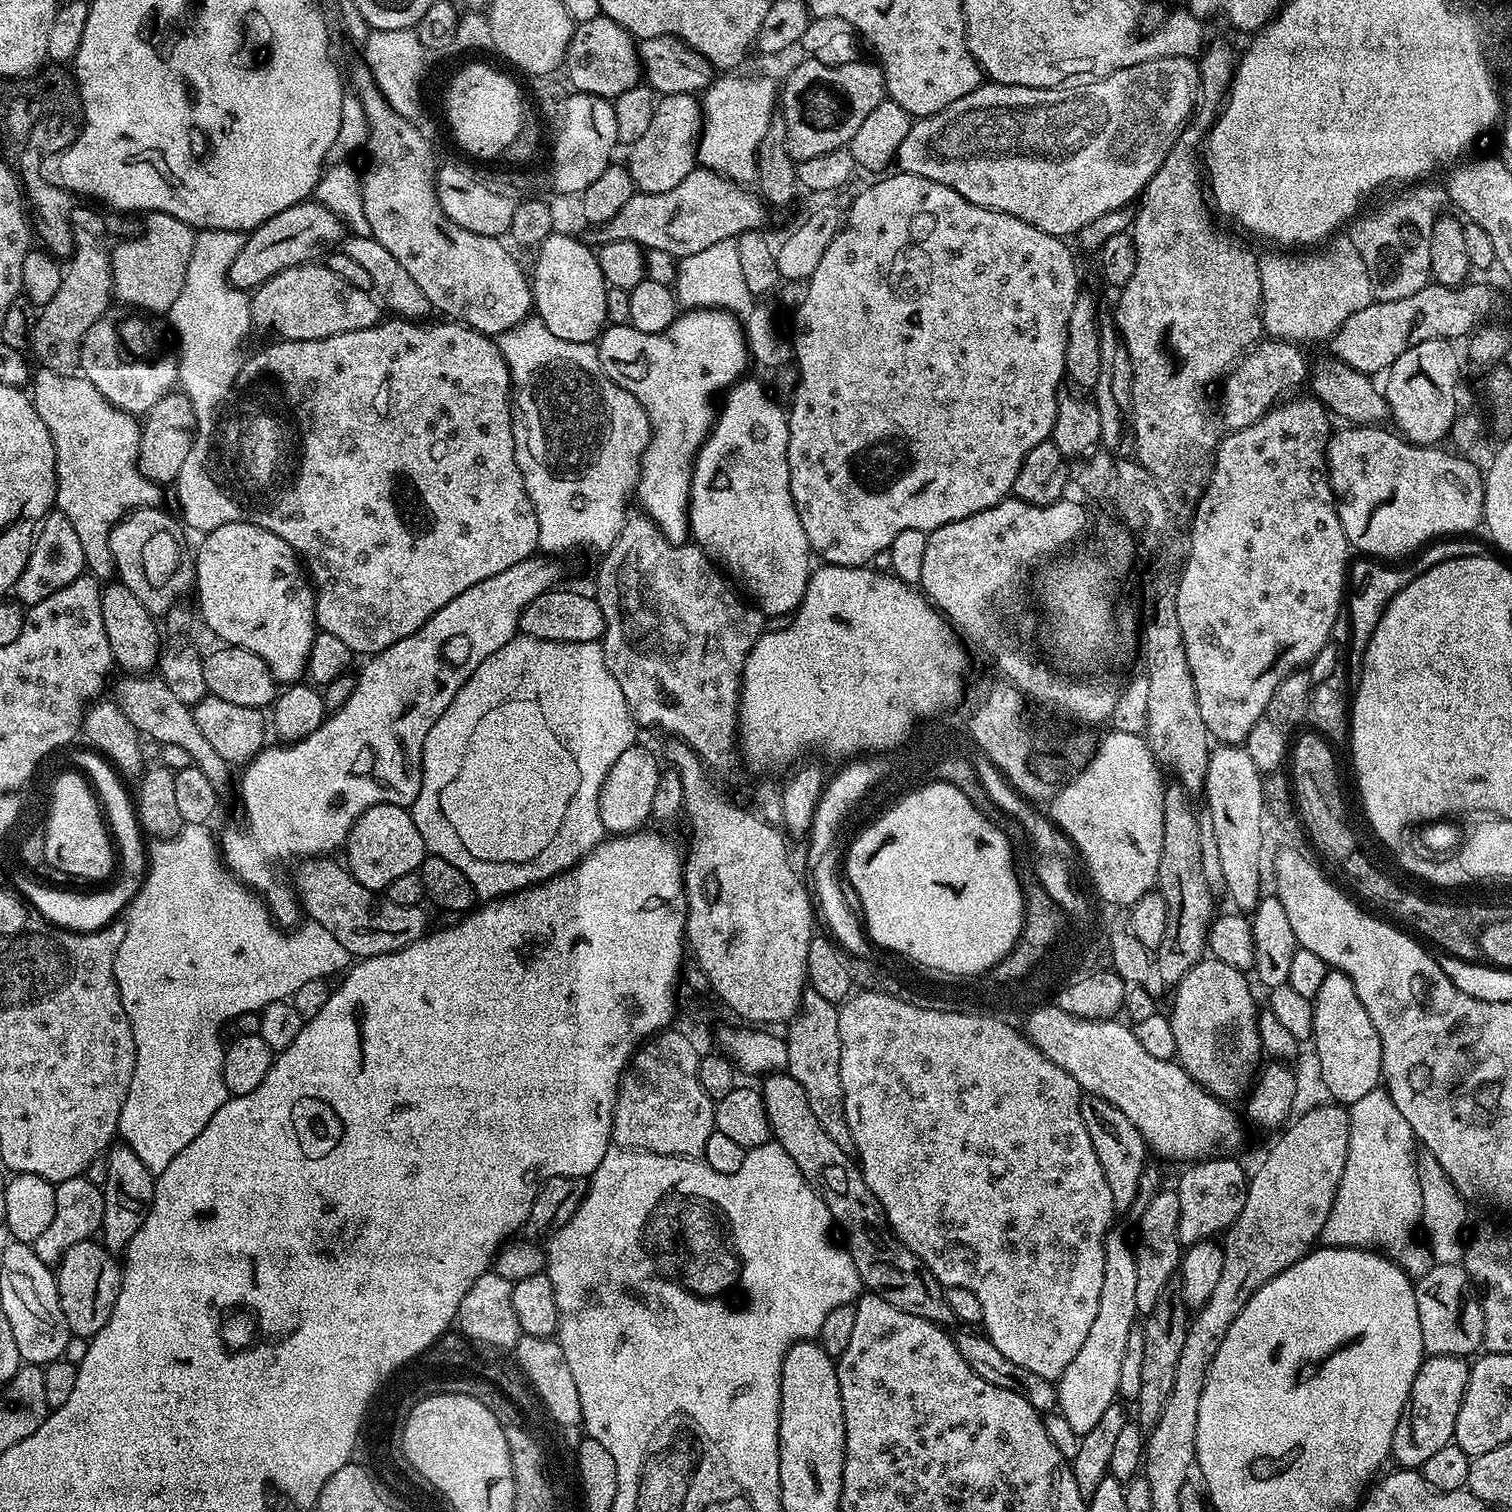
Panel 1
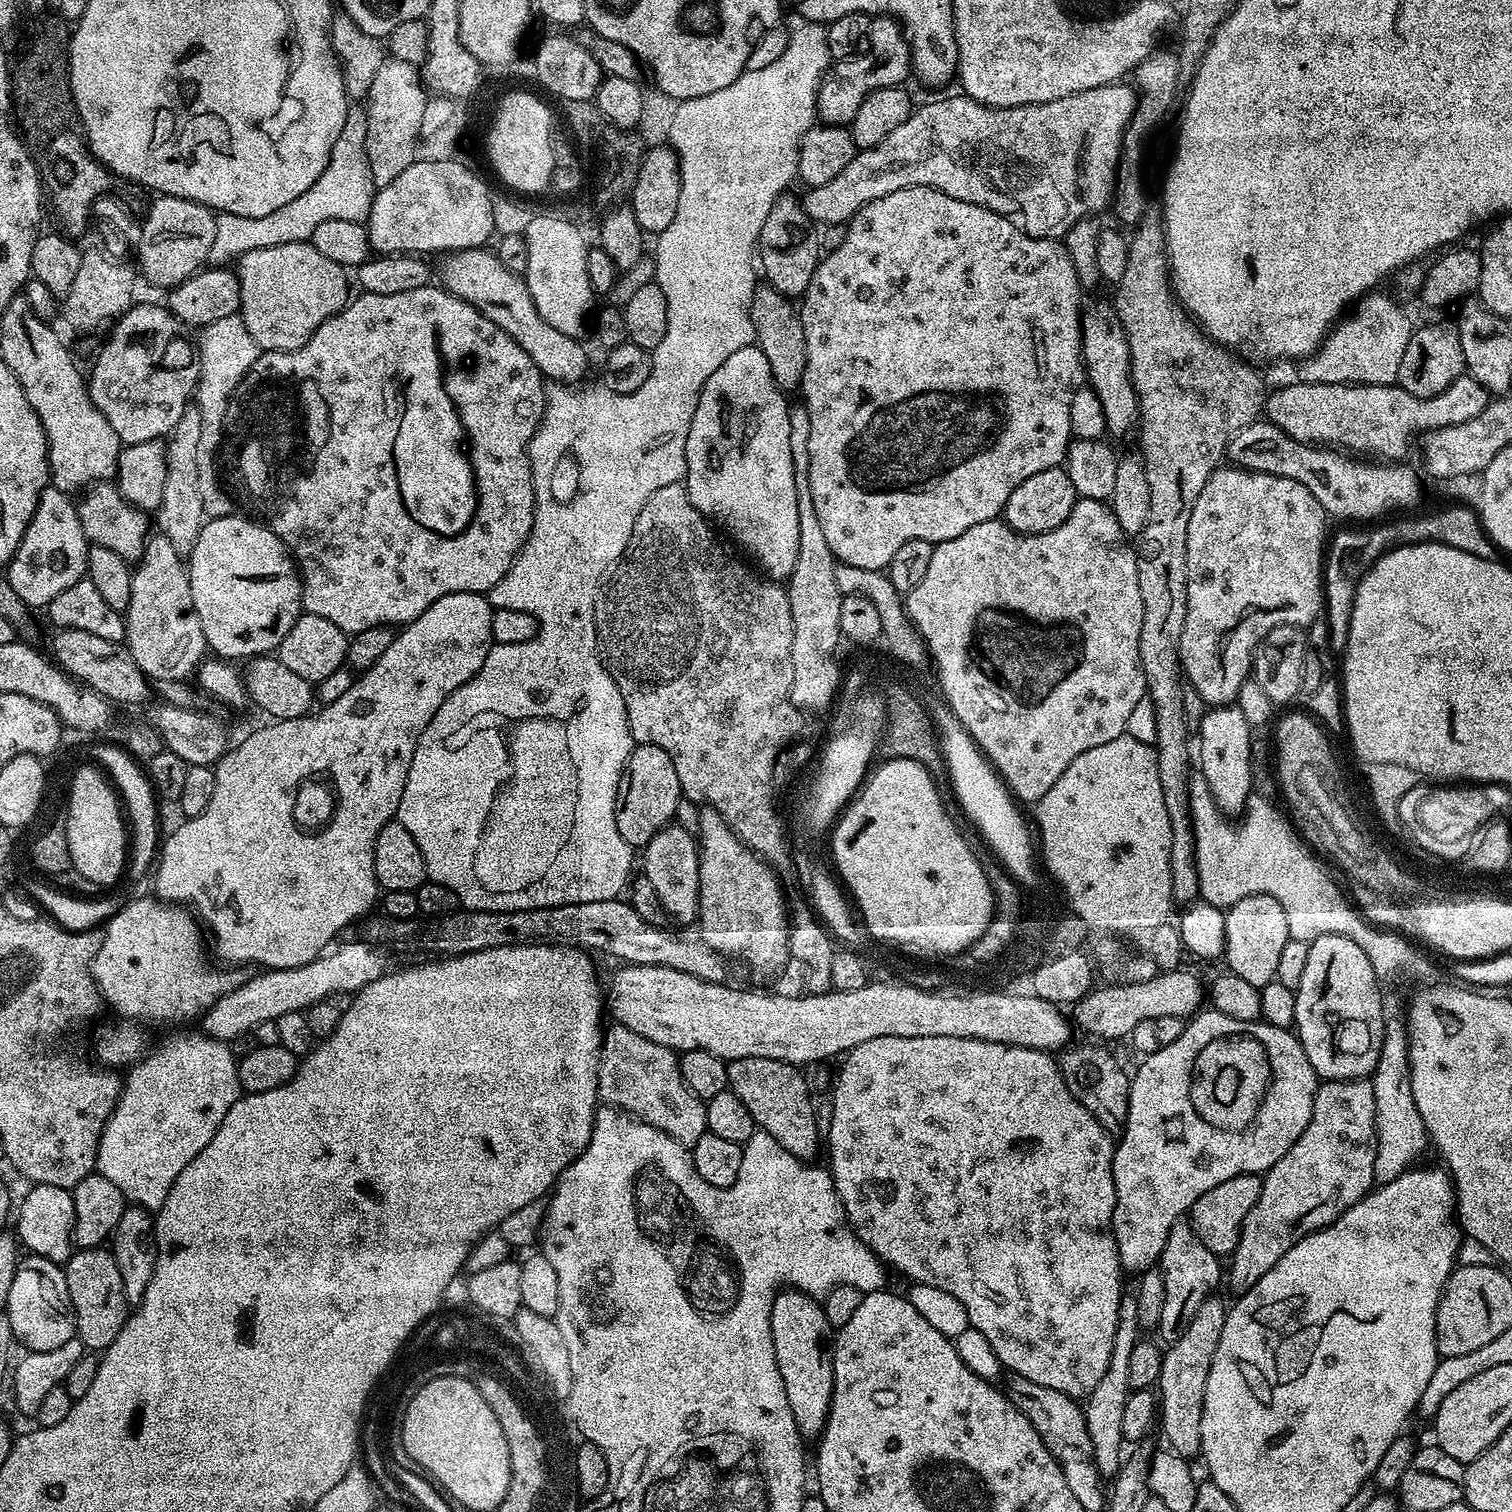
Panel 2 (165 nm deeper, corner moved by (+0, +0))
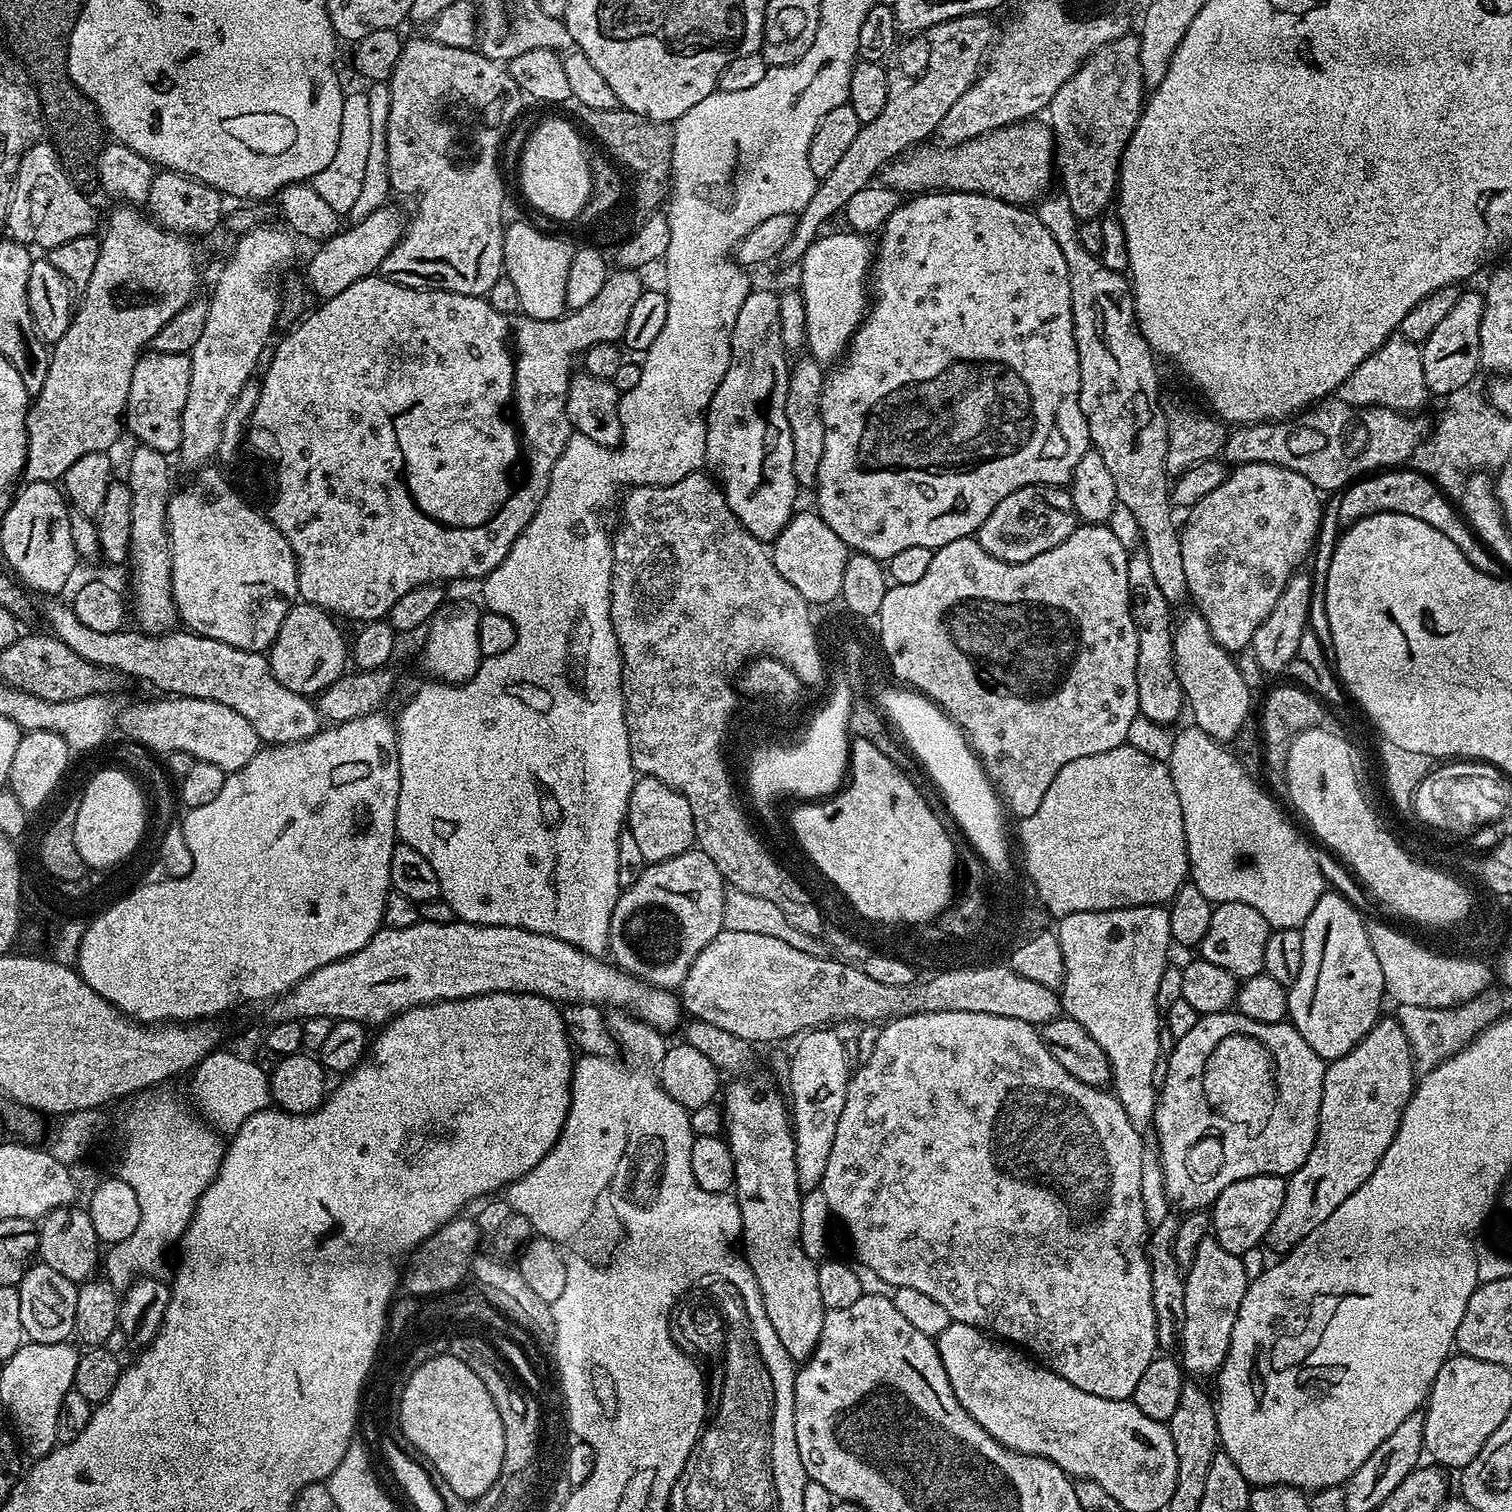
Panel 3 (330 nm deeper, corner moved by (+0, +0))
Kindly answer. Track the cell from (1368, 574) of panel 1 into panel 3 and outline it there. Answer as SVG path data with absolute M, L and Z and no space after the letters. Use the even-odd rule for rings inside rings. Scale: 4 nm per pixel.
M1401 466L1395 470L1381 470L1375 474L1365 475L1359 482L1353 483L1339 497L1338 518L1340 524L1344 526L1379 512L1410 514L1410 518L1422 518L1422 522L1430 522L1434 530L1442 530L1442 534L1446 534L1446 538L1450 538L1450 542L1454 542L1454 546L1458 546L1458 550L1466 554L1470 566L1491 576L1500 576L1502 572L1500 560L1476 536L1464 516L1455 507L1452 509L1452 504L1447 499L1449 497L1430 477L1413 471L1408 466Z

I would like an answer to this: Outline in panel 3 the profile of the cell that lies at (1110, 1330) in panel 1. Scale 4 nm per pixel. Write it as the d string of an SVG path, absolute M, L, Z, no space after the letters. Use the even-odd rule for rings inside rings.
M1235 1010L1201 1016L1198 1023L1183 1036L1175 1041L1173 1053L1169 1058L1169 1069L1163 1083L1159 1085L1156 1097L1156 1112L1152 1116L1152 1128L1156 1132L1156 1144L1160 1157L1160 1169L1164 1175L1162 1181L1164 1195L1169 1201L1171 1199L1178 1207L1184 1208L1185 1213L1198 1212L1207 1209L1230 1186L1230 1182L1238 1182L1242 1178L1254 1178L1255 1176L1283 1176L1292 1175L1306 1162L1310 1150L1316 1144L1316 1131L1320 1125L1320 1107L1322 1106L1322 1086L1324 1085L1324 1069L1326 1062L1298 1034L1298 1030L1291 1023L1281 1022L1278 1024L1267 1024L1266 1022L1254 1022L1250 1018L1240 1015Z

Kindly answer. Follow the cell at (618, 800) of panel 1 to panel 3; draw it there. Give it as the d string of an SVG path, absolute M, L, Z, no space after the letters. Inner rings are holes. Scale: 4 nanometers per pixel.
M640 776L632 788L626 832L634 836L635 844L647 865L678 858L678 854L693 851L696 844L694 814L690 814L690 802L686 802L682 793L657 776Z

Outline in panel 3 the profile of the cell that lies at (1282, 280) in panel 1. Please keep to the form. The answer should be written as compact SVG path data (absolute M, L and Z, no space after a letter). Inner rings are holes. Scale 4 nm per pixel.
M1401 334L1392 336L1346 382L1342 382L1338 398L1355 408L1389 408L1405 414L1419 413L1419 408L1427 400L1430 393L1426 386L1426 374L1422 374L1421 345L1412 343Z

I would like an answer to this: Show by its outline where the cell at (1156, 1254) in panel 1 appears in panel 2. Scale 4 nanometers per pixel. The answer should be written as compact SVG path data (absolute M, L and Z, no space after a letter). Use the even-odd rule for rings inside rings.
M1185 1218L1170 1230L1166 1246L1160 1252L1158 1267L1166 1288L1158 1336L1161 1336L1161 1341L1171 1342L1183 1334L1194 1314L1198 1314L1198 1306L1202 1306L1202 1302L1206 1302L1217 1291L1216 1287L1222 1284L1222 1260L1204 1245L1191 1219Z

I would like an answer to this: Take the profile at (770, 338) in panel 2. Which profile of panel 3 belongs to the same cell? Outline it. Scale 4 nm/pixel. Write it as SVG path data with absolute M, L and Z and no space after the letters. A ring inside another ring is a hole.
M804 354L791 365L786 390L786 422L790 422L790 434L794 442L794 478L797 485L815 485L818 478L818 462L822 462L822 450L826 443L826 426L822 426L822 390L826 379L825 369L819 360Z

